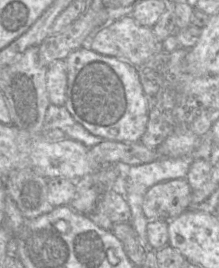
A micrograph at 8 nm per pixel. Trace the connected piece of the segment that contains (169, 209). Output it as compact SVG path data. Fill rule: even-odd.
M185 178L157 183L143 197L143 213L148 221L170 221L188 209L191 193Z

